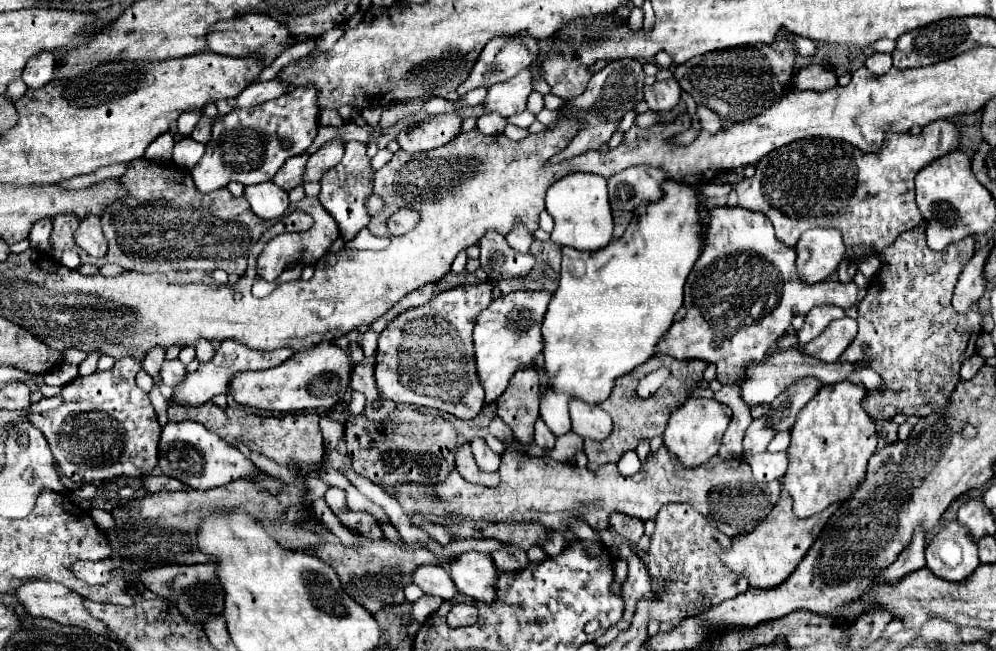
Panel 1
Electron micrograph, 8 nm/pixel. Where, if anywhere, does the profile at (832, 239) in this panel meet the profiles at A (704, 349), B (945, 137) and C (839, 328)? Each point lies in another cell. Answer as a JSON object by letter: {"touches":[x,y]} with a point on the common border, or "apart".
{"A":{"touches":[803,279]},"B":{"touches":[827,227]},"C":"apart"}

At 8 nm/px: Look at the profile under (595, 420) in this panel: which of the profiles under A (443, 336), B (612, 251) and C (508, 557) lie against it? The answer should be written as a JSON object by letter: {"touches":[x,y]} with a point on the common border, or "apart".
{"A":"apart","B":{"touches":[581,401]},"C":"apart"}

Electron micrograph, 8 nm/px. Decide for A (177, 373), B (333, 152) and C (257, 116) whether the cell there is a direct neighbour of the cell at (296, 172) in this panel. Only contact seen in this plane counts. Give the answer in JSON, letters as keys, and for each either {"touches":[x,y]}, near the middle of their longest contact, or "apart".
{"A":"apart","B":{"touches":[305,168]},"C":{"touches":[287,161]}}

